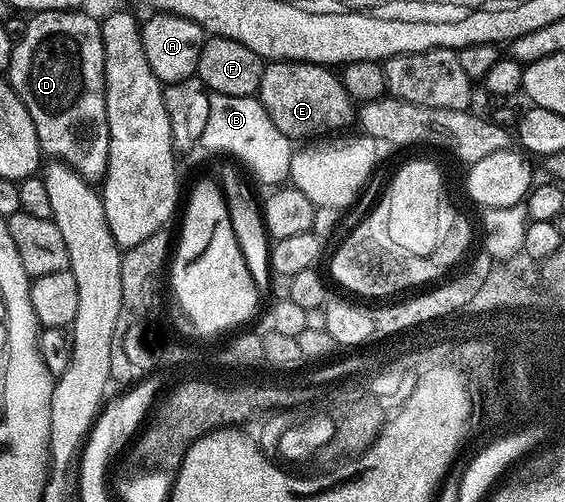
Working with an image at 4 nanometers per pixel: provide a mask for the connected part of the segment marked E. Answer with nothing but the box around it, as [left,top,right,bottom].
[257,60,357,142]

